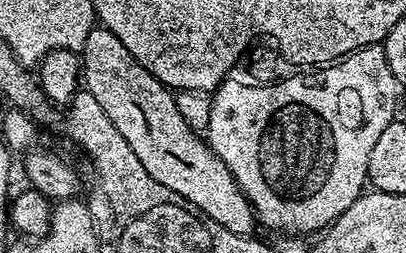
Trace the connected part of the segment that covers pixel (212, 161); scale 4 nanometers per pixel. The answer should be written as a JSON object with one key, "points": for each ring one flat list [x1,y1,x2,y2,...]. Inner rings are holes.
{"points":[[96,25,86,38,81,52,81,79,85,90,97,97,109,121,117,125,117,133,129,141,129,149,137,153,137,161,145,165,153,181,161,181,161,185,173,189,173,193,181,193,185,201,225,225,229,233,250,236,254,232,251,230,257,227,257,216,225,161,221,161,210,142,187,123,176,96,157,81,149,69,140,65,137,57,113,37,108,27]]}

